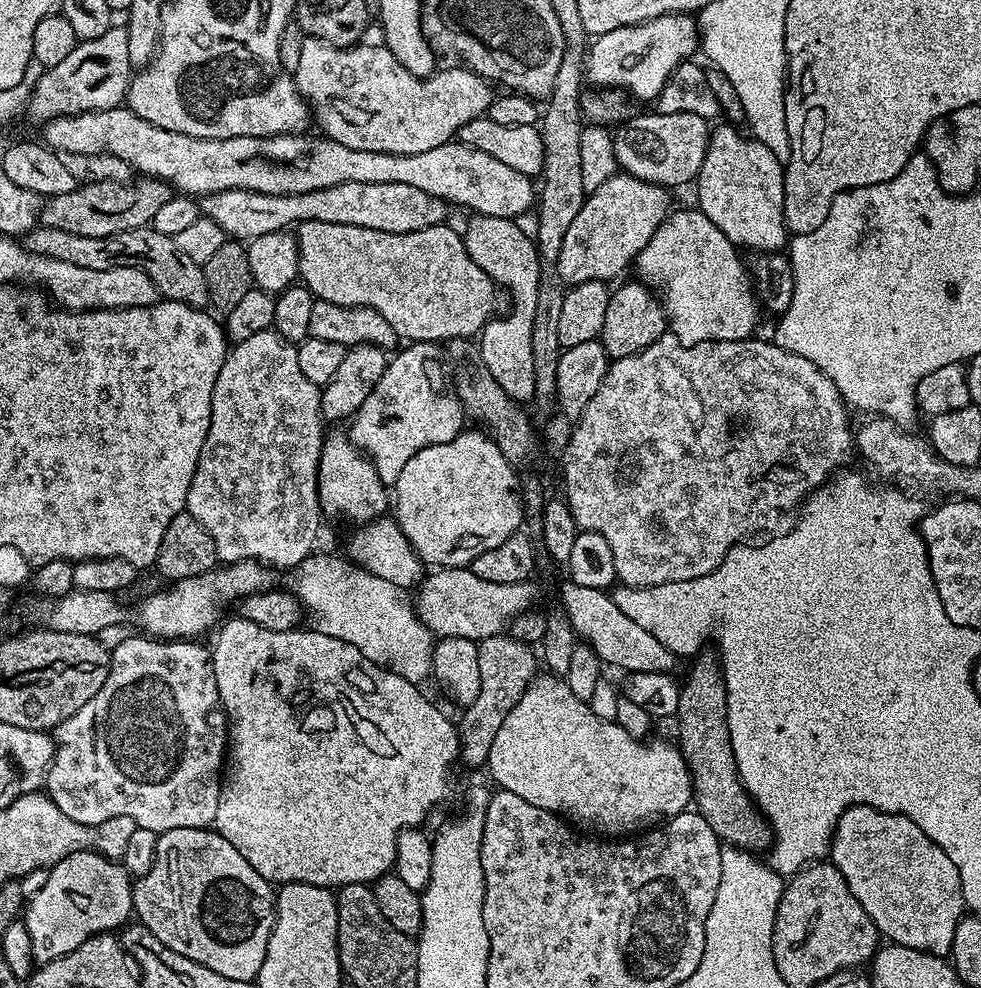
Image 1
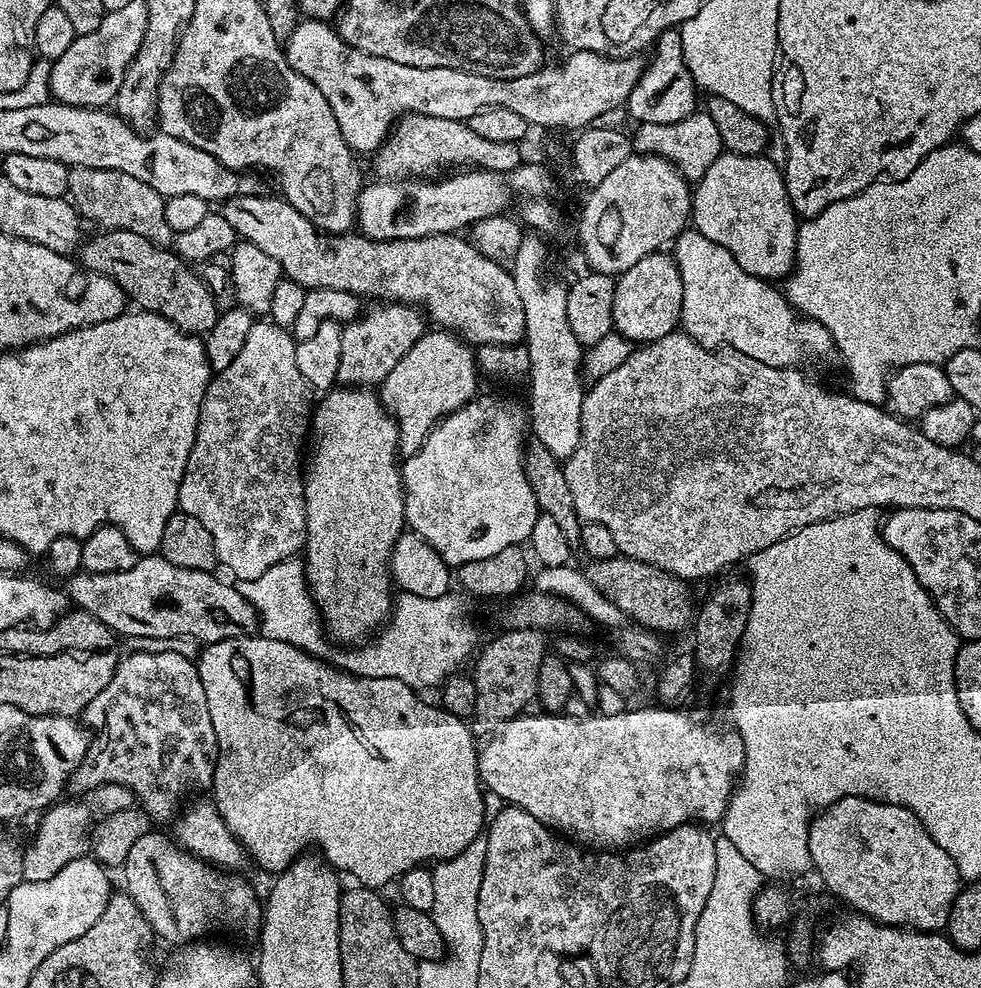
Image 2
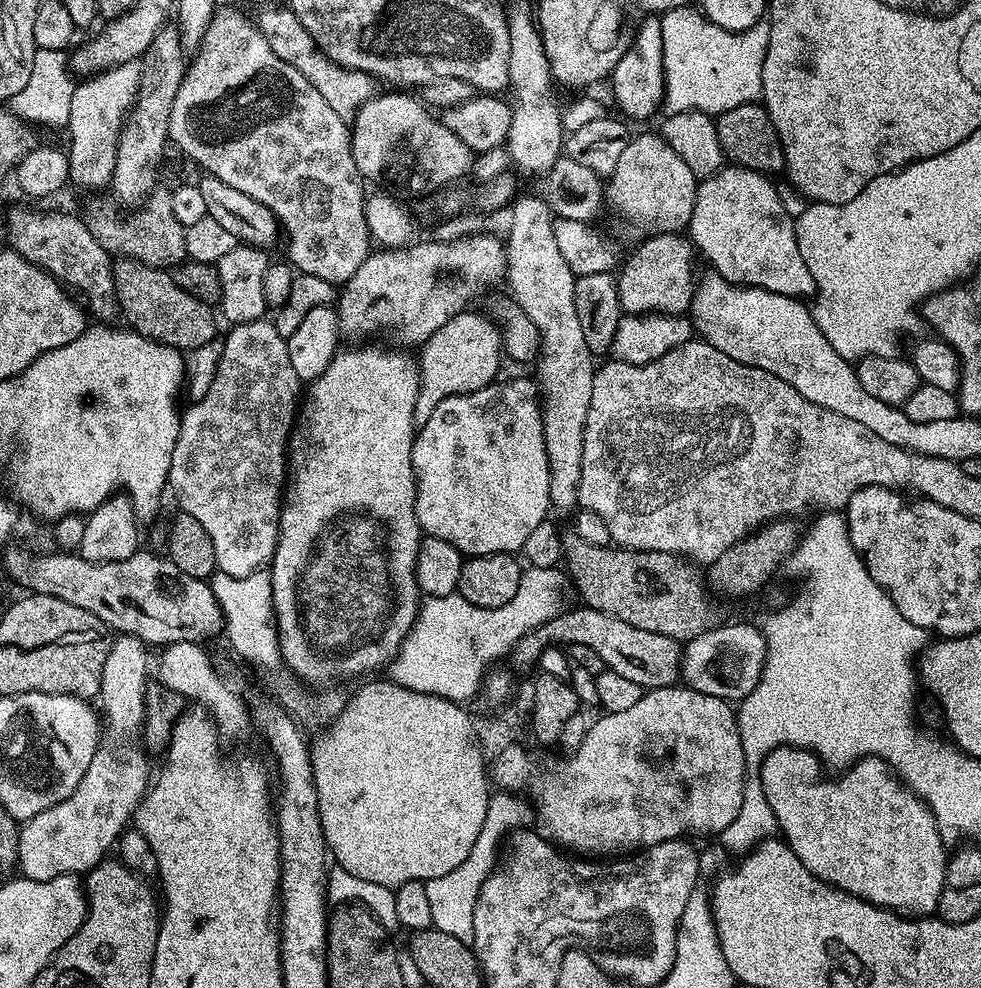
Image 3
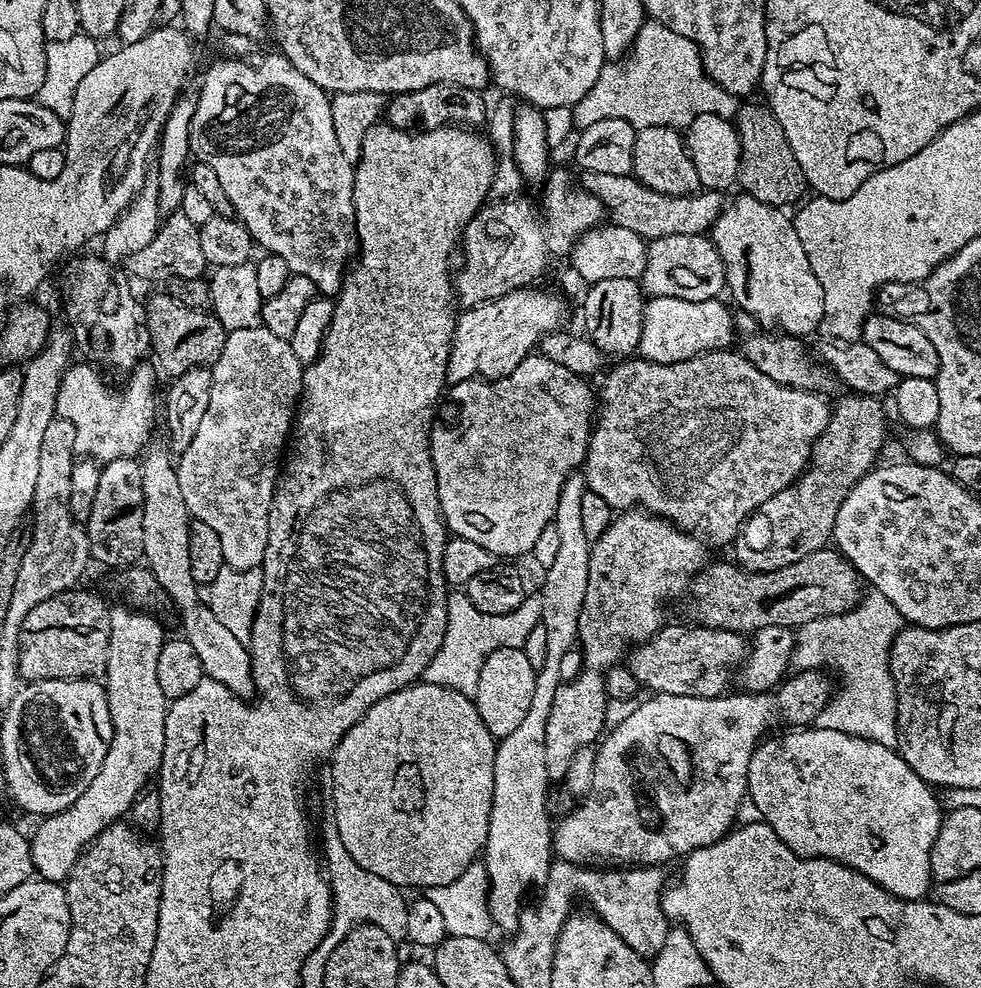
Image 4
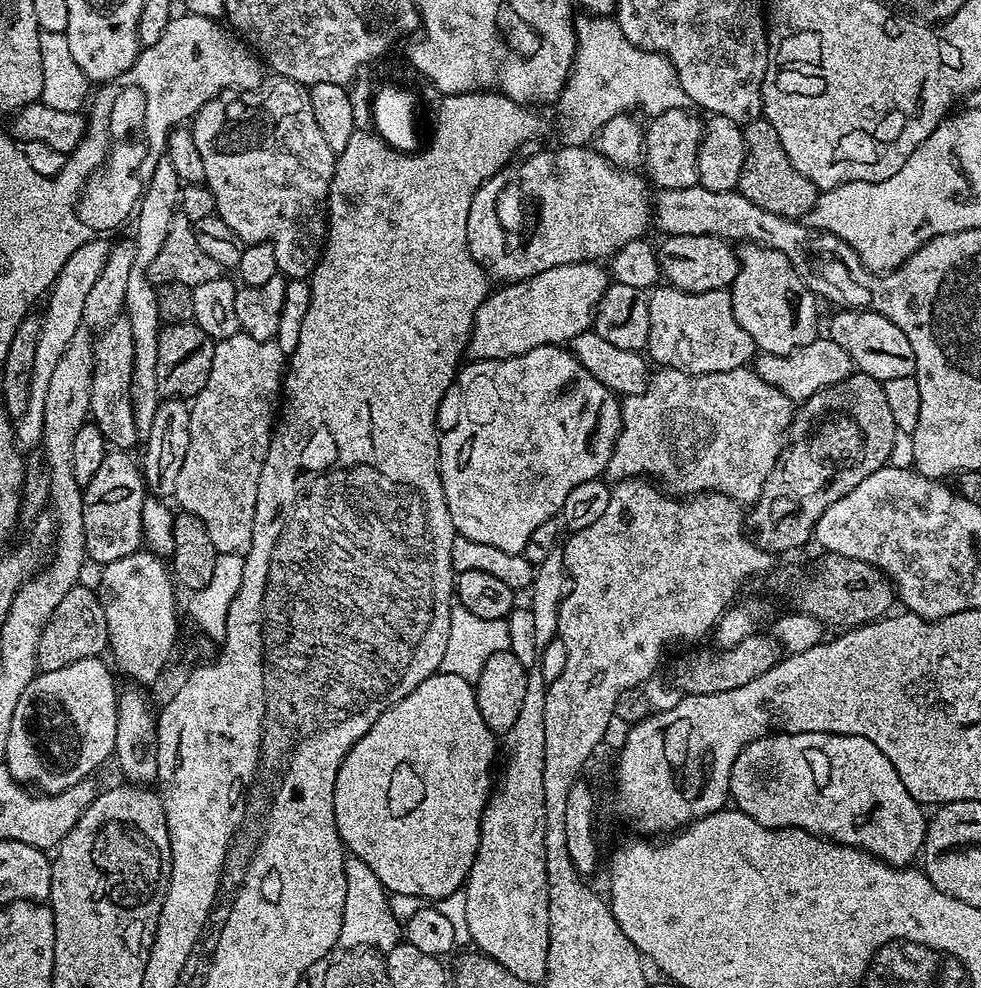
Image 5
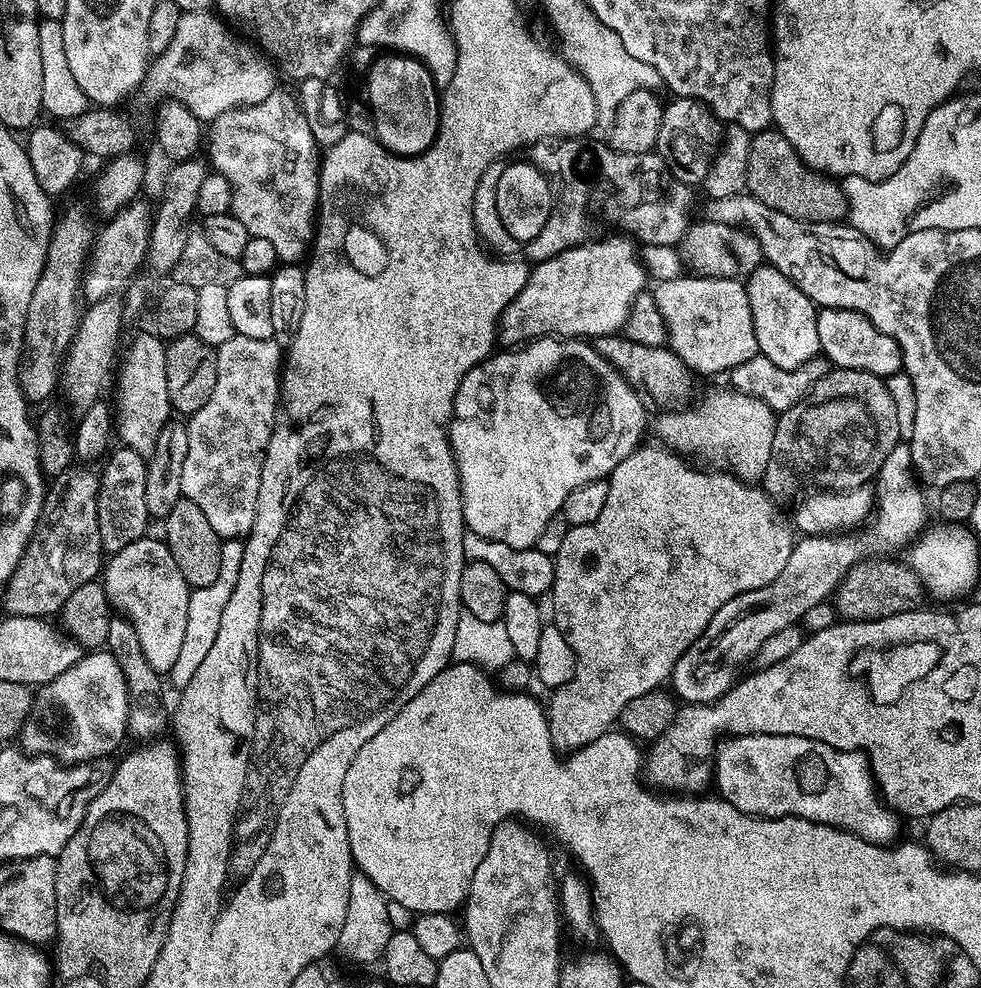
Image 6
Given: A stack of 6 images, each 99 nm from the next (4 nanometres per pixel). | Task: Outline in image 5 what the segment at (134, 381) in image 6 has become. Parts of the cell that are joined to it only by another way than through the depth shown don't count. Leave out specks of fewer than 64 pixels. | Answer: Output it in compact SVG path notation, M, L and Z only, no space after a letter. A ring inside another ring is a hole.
M117 318L95 337L94 370L90 390L91 423L102 430L104 439L116 450L132 450L138 444L134 410L131 404L131 374L134 370L134 339L131 337L130 322Z

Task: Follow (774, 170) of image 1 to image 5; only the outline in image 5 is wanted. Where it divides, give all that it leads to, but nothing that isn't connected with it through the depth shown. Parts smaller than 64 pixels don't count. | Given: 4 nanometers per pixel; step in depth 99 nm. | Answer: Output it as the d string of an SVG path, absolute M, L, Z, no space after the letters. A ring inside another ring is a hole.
M744 242L739 245L740 269L731 286L734 318L754 338L761 353L791 356L799 348L818 339L820 320L816 317L818 297L807 286L786 254L765 248L762 244Z

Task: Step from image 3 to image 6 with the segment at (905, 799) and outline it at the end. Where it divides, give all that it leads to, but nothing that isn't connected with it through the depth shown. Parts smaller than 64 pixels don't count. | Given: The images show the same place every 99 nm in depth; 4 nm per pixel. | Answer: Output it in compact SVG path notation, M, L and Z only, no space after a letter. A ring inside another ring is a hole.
M756 734L754 736L728 736L721 739L714 749L714 788L717 788L715 791L718 793L719 799L730 802L738 810L742 810L745 816L762 816L765 818L801 816L819 824L829 824L835 828L840 828L844 832L849 832L866 842L874 842L875 844L891 845L897 839L895 836L899 834L900 823L902 823L901 817L882 799L878 791L878 785L872 775L872 766L868 763L868 757L863 752L843 752L834 746L826 746L826 742L818 742L801 736Z

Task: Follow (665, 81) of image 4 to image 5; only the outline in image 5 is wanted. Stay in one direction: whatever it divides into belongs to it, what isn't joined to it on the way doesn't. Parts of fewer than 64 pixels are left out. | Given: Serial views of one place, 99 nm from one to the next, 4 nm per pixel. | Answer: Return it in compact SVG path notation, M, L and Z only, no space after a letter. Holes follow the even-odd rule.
M588 14L580 15L577 15L574 20L577 38L576 63L572 67L568 85L558 97L562 116L560 136L565 145L570 147L591 145L603 124L610 122L610 118L636 110L632 108L645 108L648 114L655 114L671 108L685 107L684 90L680 85L679 77L676 76L676 67L672 65L669 57L658 52L648 52L636 44L631 44L622 34L620 27L611 19L593 18Z

